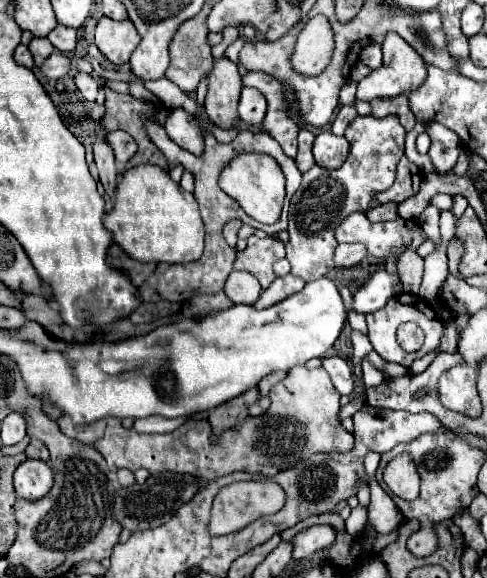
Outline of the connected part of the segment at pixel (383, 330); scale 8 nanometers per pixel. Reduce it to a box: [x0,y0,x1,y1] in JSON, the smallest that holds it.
[367,294,443,368]

